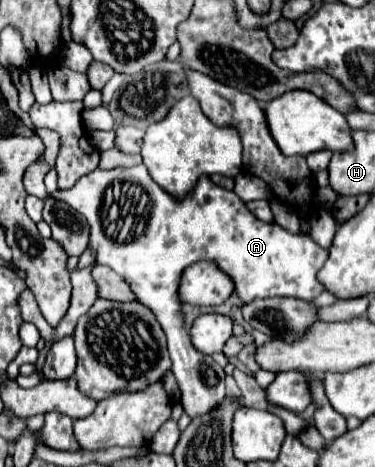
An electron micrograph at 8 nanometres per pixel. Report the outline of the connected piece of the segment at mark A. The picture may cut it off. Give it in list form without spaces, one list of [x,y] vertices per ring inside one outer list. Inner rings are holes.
[[[140,163],[136,167],[86,173],[72,189],[56,189],[50,193],[50,197],[64,201],[86,217],[92,227],[90,247],[98,251],[96,261],[112,267],[130,285],[136,299],[154,311],[168,337],[172,373],[180,385],[182,405],[190,419],[208,415],[222,405],[226,397],[226,373],[210,355],[200,353],[192,345],[190,333],[184,329],[183,304],[178,289],[182,271],[188,265],[196,263],[198,259],[214,259],[218,267],[234,279],[242,303],[250,303],[258,297],[296,297],[310,301],[324,291],[316,279],[316,273],[328,259],[328,251],[318,247],[308,235],[292,235],[276,223],[262,223],[246,209],[236,193],[214,185],[210,177],[200,177],[194,191],[188,193],[184,201],[176,201],[150,179],[146,167]],[[114,181],[138,183],[150,195],[150,215],[146,229],[130,243],[116,243],[106,237],[98,219],[104,191]]]

